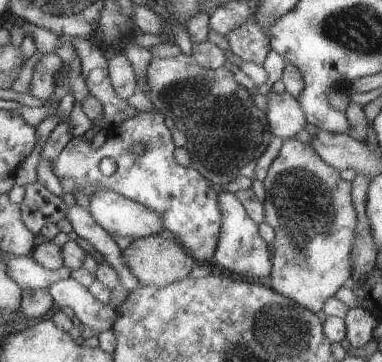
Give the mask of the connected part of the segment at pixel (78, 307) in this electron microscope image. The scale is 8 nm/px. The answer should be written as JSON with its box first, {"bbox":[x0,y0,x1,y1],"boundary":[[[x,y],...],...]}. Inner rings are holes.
{"bbox":[48,276,114,332],"boundary":[[[73,276],[51,284],[48,291],[59,308],[65,306],[71,308],[76,324],[87,326],[93,332],[102,332],[111,328],[114,321],[113,307],[93,298],[89,290],[79,284]]]}

